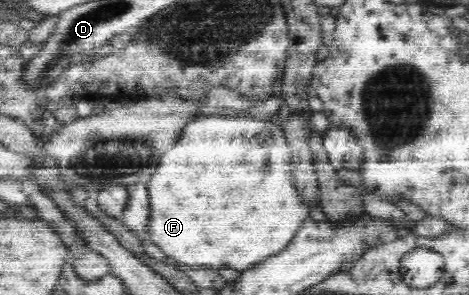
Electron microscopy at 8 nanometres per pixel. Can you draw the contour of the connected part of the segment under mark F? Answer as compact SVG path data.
M223 114L200 116L189 122L186 126L182 137L177 144L170 148L161 157L161 166L157 168L155 176L149 182L149 199L151 200L151 242L158 247L163 248L167 257L175 258L180 264L188 265L191 268L211 268L233 269L243 272L247 269L253 269L265 262L268 258L279 254L285 250L301 226L310 218L310 204L305 199L304 194L297 190L293 173L292 173L292 156L288 147L287 139L283 134L280 126L271 123L269 120L264 121L254 116L235 117Z

